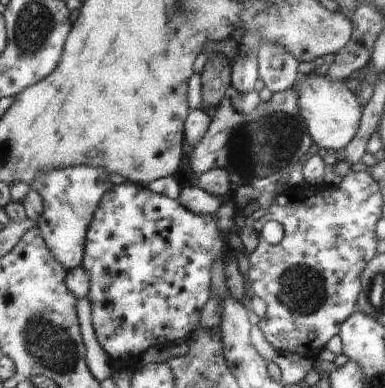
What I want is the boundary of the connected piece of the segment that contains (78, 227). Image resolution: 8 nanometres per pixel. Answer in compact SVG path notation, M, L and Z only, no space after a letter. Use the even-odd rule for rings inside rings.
M74 165L60 167L46 173L38 173L32 181L31 190L35 190L43 201L43 211L35 217L37 227L44 236L46 247L53 253L54 259L72 271L82 266L85 255L85 240L94 211L106 191L112 189L113 176L104 167Z

